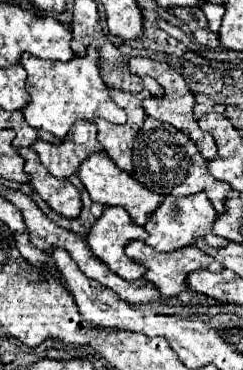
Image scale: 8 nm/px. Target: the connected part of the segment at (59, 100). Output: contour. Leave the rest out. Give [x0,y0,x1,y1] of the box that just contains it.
[19,51,125,139]

